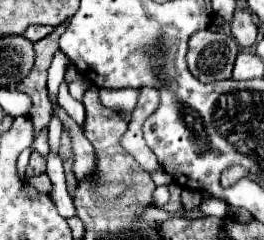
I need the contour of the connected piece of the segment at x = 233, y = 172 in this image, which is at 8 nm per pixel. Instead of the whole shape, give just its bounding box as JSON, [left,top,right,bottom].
[221,165,247,187]

